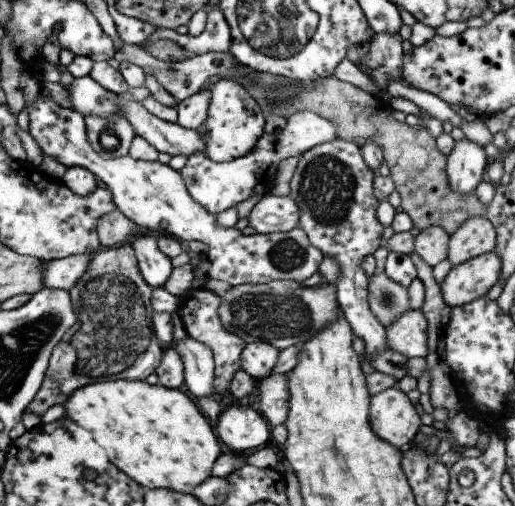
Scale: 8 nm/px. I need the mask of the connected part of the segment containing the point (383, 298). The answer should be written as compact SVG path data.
M385 272L369 277L367 302L383 328L395 322L401 314L411 311L408 288L388 278Z

